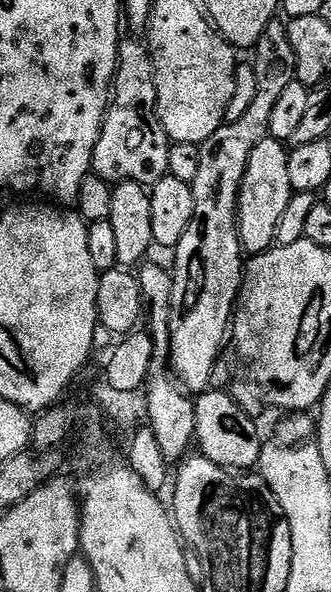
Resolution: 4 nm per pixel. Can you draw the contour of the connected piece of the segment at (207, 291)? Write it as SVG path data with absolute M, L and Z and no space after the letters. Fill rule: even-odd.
M276 18L264 30L253 49L252 67L256 74L258 89L256 98L252 98L252 106L244 110L244 114L236 122L225 123L200 146L200 171L196 173L194 190L194 209L192 222L188 222L188 230L184 230L184 238L180 238L174 256L172 275L172 298L170 299L170 370L179 384L191 394L201 394L211 387L210 379L214 376L214 367L218 364L218 355L222 352L222 343L227 343L228 333L232 328L232 317L238 299L238 291L242 288L244 271L244 249L238 239L238 189L248 166L248 158L256 146L256 142L267 139L270 134L272 106L280 99L281 92L296 79L294 67L296 58L292 54L292 46L288 42L286 24Z

